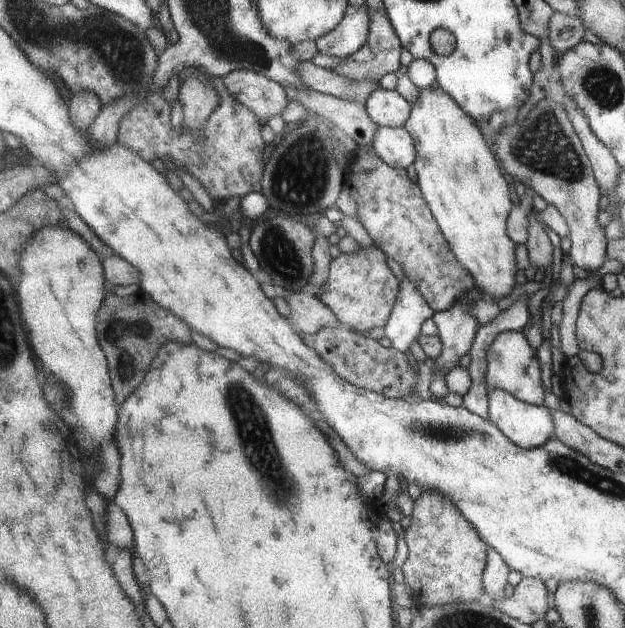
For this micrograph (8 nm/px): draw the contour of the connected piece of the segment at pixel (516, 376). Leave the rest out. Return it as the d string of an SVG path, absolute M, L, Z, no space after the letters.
M503 331L488 348L487 383L489 389L504 389L512 397L526 405L542 405L543 391L540 387L540 367L536 352L528 345L527 338L520 332Z

